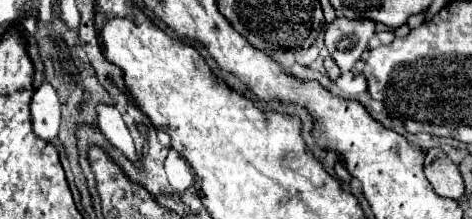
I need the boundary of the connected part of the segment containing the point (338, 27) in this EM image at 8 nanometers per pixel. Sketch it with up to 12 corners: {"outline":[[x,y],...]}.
{"outline":[[335,19],[325,47],[353,71],[375,35],[375,21]]}

